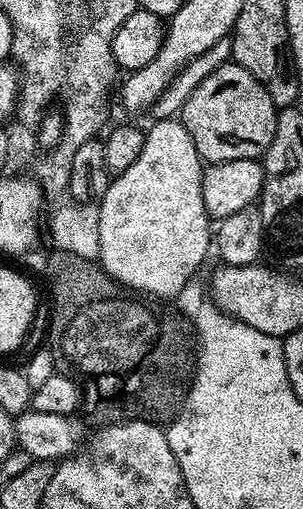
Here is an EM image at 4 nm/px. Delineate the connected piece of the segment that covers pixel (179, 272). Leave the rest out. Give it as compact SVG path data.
M169 119L167 121L156 121L155 123L152 123L152 126L147 126L146 132L144 134L144 146L142 147L142 155L138 155L138 159L134 162L132 166L126 167L126 171L115 174L115 176L111 178L111 181L108 185L108 190L106 190L104 196L101 197L98 201L98 208L100 214L97 225L97 243L100 246L100 254L98 256L98 261L107 276L113 277L116 281L120 281L122 284L137 285L143 287L145 291L152 291L156 299L162 299L162 297L170 297L170 299L172 299L177 296L177 293L182 291L182 287L185 286L186 281L190 279L191 276L194 276L195 273L198 273L200 267L205 264L206 259L204 259L204 256L207 255L208 249L210 253L210 246L213 244L214 241L214 229L213 226L210 224L210 218L208 212L206 211L206 207L204 206L204 200L202 199L201 172L202 162L200 156L198 155L198 151L194 147L194 143L190 139L190 131L186 131L186 127L184 126L184 124L182 124L181 121L179 121L178 119Z

